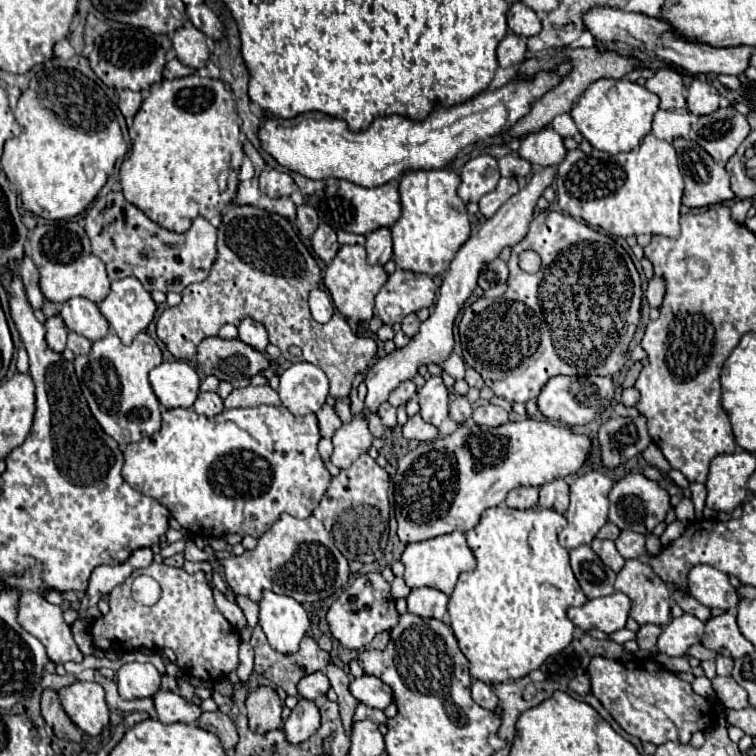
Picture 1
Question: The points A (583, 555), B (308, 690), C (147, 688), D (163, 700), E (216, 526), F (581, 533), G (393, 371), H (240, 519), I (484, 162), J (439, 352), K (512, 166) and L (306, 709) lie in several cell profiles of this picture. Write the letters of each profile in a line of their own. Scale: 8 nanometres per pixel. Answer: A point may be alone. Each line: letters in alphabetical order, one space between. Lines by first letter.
A
B
C
D
E H
F
G J
I
K
L

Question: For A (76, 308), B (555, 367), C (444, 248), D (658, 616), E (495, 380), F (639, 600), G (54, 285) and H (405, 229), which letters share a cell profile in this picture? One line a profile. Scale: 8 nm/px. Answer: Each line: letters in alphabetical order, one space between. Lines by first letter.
A
B E
C H
D F
G

